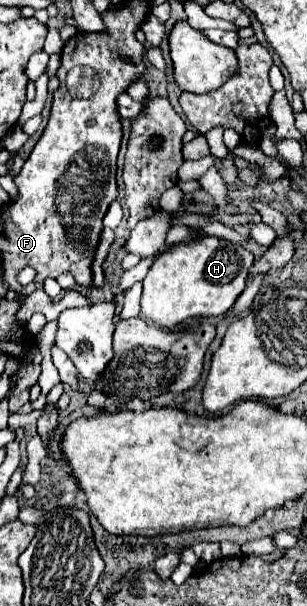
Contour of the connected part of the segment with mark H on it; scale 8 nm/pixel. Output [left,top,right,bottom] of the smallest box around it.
[142,237,254,329]

